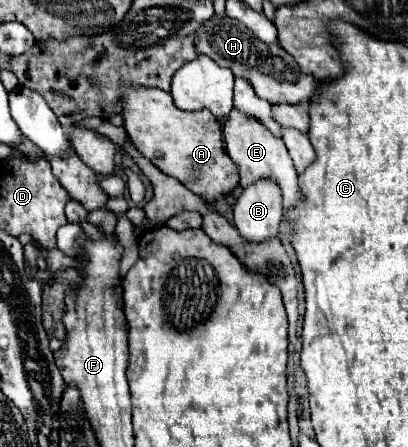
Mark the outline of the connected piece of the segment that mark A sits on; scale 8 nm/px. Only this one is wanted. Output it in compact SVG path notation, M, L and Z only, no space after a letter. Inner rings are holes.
M123 86L123 120L125 120L125 130L129 132L129 138L135 144L135 148L147 160L151 160L163 174L177 178L183 186L187 186L193 194L197 194L205 202L217 202L219 198L231 194L239 186L239 180L241 180L239 170L223 148L221 124L209 110L183 112L173 104L169 92L163 92L163 90L131 90L131 88Z

